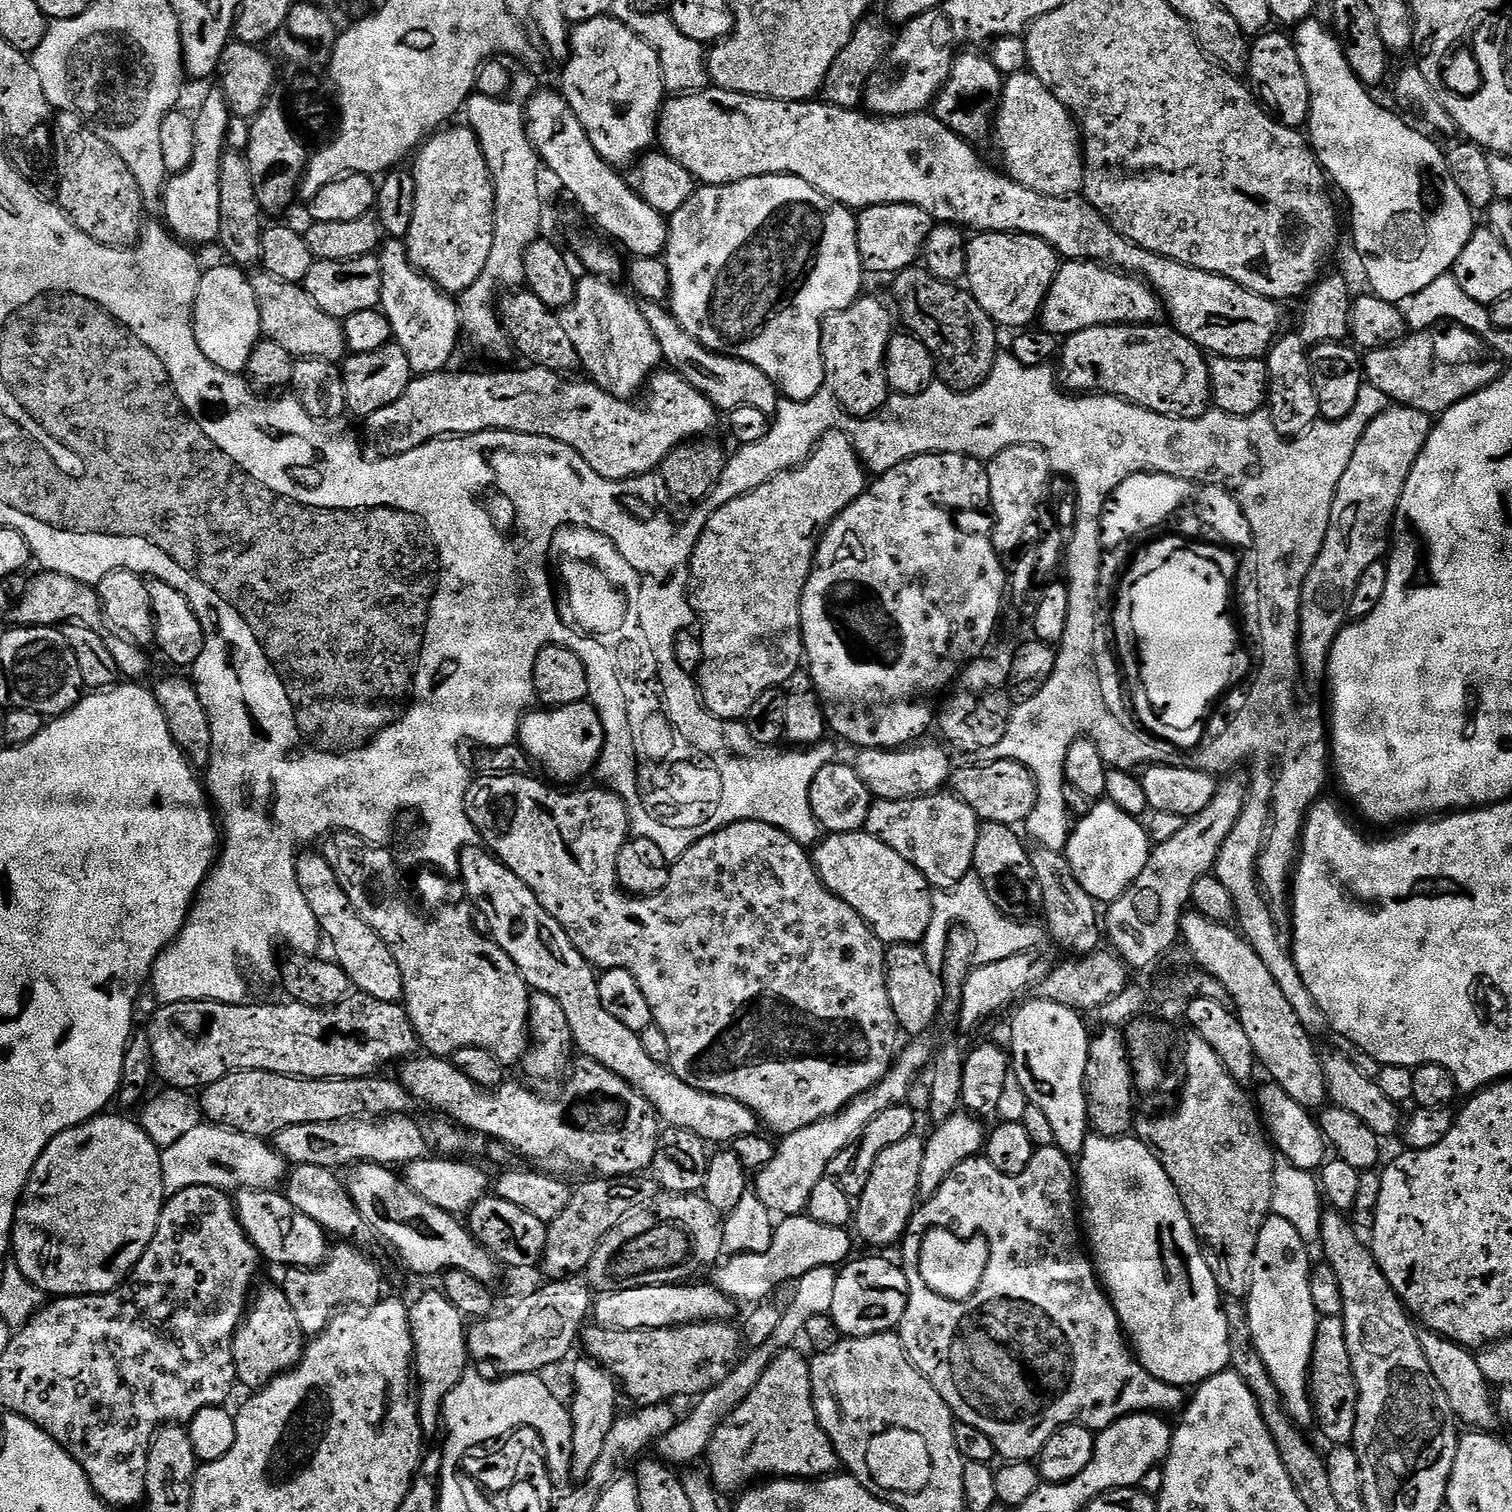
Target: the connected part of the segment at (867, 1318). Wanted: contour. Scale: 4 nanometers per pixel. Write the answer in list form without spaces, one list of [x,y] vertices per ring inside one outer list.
[[[884,1258],[849,1261],[838,1273],[830,1320],[843,1337],[872,1337],[899,1327],[909,1304],[909,1284],[903,1269]]]

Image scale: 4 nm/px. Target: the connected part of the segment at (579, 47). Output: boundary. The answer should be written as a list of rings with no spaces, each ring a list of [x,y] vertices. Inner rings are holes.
[[[609,14],[607,16],[599,16],[598,18],[590,18],[586,22],[575,25],[570,32],[570,47],[568,49],[568,58],[563,61],[562,68],[564,73],[560,76],[559,91],[566,98],[566,102],[570,106],[570,110],[578,118],[578,122],[582,122],[582,130],[586,130],[586,134],[590,138],[590,142],[594,142],[594,150],[598,150],[598,154],[604,161],[613,166],[621,166],[620,164],[631,165],[640,159],[645,152],[649,151],[657,143],[658,125],[660,122],[660,110],[664,107],[666,99],[666,89],[664,86],[664,75],[662,74],[662,66],[658,54],[648,43],[642,39],[634,29],[628,24],[623,24],[617,20],[615,16]]]

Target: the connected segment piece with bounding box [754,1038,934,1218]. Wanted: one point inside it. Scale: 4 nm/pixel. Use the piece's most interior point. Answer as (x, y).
(802, 1159)

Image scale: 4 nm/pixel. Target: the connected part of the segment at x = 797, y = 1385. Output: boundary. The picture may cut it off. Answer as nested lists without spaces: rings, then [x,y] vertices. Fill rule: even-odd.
[[[787,1348],[770,1362],[766,1374],[758,1378],[758,1386],[712,1436],[706,1471],[721,1494],[739,1493],[761,1478],[818,1480],[837,1471],[840,1459],[814,1410],[812,1365],[807,1355],[796,1351]]]

